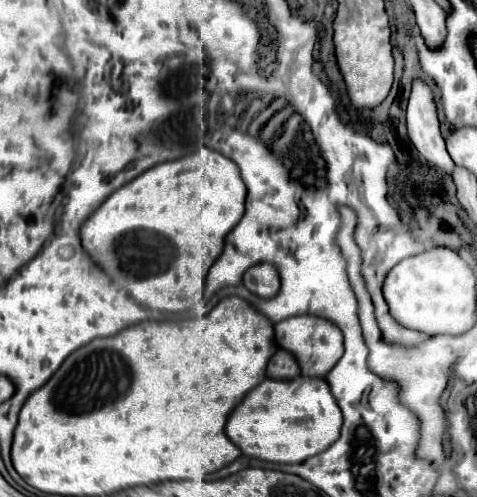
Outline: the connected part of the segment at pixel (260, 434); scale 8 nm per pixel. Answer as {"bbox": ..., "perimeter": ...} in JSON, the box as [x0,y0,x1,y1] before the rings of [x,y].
{"bbox":[227,377,343,463],"perimeter":[[[295,377],[287,381],[265,379],[253,387],[227,419],[227,437],[247,457],[273,463],[301,463],[325,451],[337,437],[343,423],[341,409],[325,379]]]}

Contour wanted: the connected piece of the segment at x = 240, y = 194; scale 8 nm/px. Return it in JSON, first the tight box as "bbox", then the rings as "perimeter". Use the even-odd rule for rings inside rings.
{"bbox":[79,145,245,313],"perimeter":[[[201,145],[193,157],[159,163],[109,195],[81,225],[79,237],[93,263],[99,265],[113,283],[127,289],[137,303],[149,309],[177,313],[195,307],[203,299],[207,271],[221,255],[225,235],[237,225],[243,211],[245,185],[237,165],[225,155]]]}

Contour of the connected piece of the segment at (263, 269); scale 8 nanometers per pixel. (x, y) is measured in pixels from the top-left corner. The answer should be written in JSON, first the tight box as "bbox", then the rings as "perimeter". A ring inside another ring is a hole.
{"bbox":[243,265,281,299],"perimeter":[[[255,265],[253,269],[247,269],[243,275],[243,285],[257,297],[271,299],[279,293],[281,281],[277,269],[273,265]]]}

